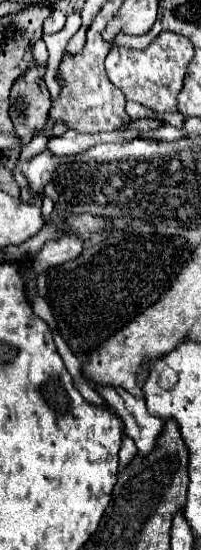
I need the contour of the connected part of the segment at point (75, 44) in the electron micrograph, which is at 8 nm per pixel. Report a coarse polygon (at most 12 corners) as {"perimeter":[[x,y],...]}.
{"perimeter":[[81,26],[67,44],[69,54],[81,52],[87,28]]}

